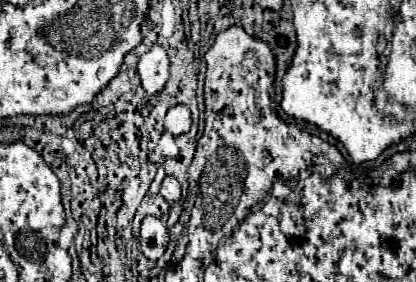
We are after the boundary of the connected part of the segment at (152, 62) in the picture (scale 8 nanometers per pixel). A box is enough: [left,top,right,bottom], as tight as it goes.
[138,45,170,95]

